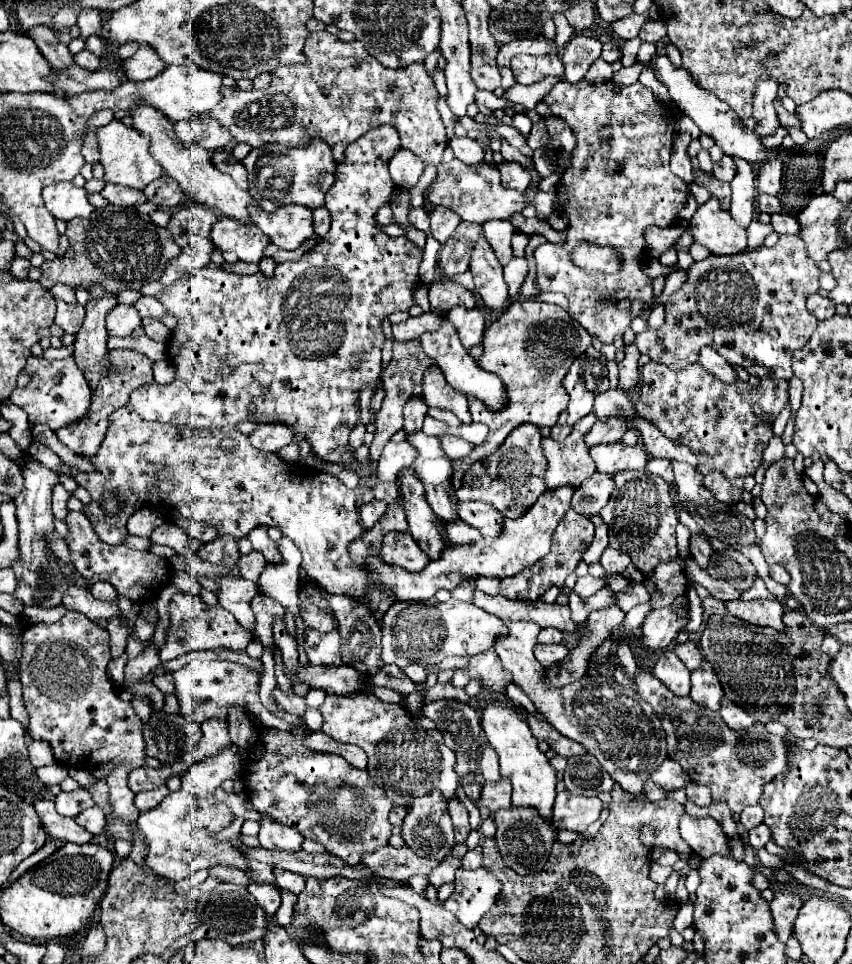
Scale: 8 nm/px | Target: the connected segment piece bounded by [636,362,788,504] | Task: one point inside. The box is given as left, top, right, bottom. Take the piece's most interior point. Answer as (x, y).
(716, 421)

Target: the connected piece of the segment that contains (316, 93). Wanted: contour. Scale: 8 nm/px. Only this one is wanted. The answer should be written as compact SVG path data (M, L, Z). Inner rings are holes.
M326 30L308 34L304 44L304 56L306 56L304 64L278 66L272 72L272 82L266 90L244 92L240 88L222 86L220 104L212 108L208 114L204 114L202 118L218 120L238 144L246 142L252 148L266 146L268 142L276 142L288 148L306 148L316 138L324 140L332 148L332 156L336 164L344 160L348 144L358 140L364 132L368 132L374 126L390 124L398 130L402 148L412 150L422 160L428 160L428 164L442 162L442 152L448 146L448 136L444 130L442 116L436 110L438 90L434 86L434 80L426 74L424 64L414 64L410 70L404 72L392 72L388 68L380 68L378 60L368 56L366 48L358 40L344 44L336 36L328 34Z

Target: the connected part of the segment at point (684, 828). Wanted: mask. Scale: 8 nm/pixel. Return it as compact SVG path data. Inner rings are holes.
M682 814L680 836L692 848L692 852L700 858L708 858L712 854L730 856L726 836L722 834L722 828L712 816L696 818L690 814Z

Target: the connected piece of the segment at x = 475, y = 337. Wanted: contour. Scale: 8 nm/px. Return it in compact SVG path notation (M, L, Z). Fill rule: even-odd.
M452 308L452 312L448 312L448 322L456 328L464 348L472 348L476 344L482 344L486 318L480 308L472 308L472 310Z

